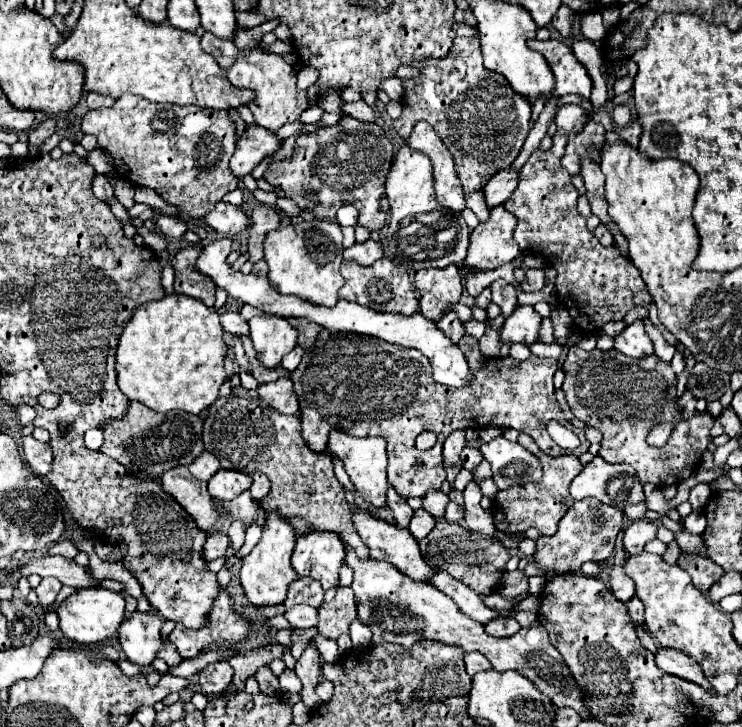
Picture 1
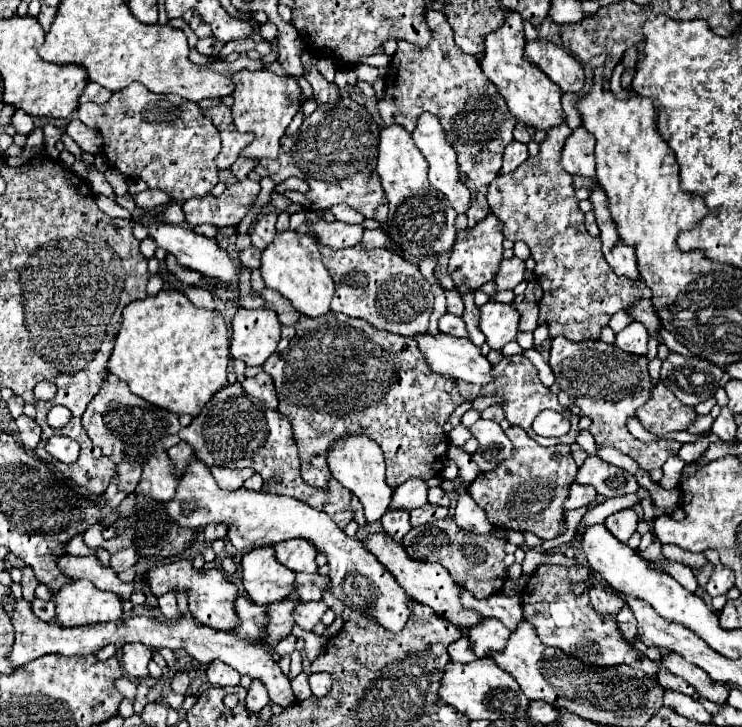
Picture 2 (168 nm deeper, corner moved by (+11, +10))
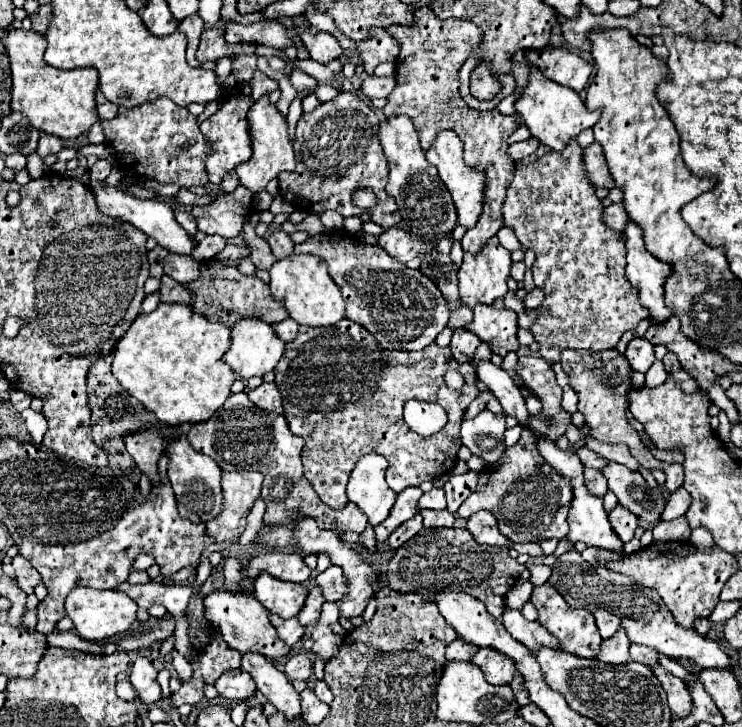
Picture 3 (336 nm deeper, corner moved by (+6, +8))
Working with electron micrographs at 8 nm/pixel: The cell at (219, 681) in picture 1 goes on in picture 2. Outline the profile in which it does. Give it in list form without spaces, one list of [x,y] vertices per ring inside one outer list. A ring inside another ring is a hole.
[[[211,662],[207,666],[207,678],[213,686],[237,686],[241,676],[237,674],[237,670],[233,670],[231,666],[225,666],[223,662]]]

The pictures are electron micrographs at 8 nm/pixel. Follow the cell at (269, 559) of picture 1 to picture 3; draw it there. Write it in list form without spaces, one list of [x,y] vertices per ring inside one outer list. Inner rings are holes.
[[[260,572],[254,580],[254,596],[258,598],[258,602],[280,618],[296,616],[304,606],[306,594],[308,590],[304,588],[304,584],[278,580],[268,572]]]

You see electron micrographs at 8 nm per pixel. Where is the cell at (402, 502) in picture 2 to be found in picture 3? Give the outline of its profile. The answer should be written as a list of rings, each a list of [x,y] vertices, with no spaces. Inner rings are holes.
[[[410,486],[410,488],[404,488],[398,498],[396,498],[396,504],[394,508],[390,510],[390,516],[378,524],[374,530],[376,530],[376,538],[378,542],[384,542],[388,540],[388,536],[402,524],[406,522],[408,518],[412,518],[416,512],[418,512],[418,500],[422,496],[422,490],[418,486]]]

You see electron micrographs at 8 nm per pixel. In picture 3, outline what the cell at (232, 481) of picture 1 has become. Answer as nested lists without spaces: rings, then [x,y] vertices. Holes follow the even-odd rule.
[[[222,472],[224,506],[218,518],[206,524],[206,532],[216,542],[240,538],[246,526],[246,516],[260,496],[262,474],[260,472]]]

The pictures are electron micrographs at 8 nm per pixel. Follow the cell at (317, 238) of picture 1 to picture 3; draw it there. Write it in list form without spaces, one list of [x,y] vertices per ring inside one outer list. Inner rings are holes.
[[[292,254],[272,264],[270,292],[274,300],[284,300],[284,306],[298,324],[306,326],[332,326],[344,318],[344,300],[340,288],[330,278],[326,262],[314,254]]]

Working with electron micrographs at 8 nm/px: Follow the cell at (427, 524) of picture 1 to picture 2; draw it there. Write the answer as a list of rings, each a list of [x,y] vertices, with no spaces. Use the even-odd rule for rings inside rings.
[[[425,504],[425,506],[421,506],[421,508],[417,508],[417,510],[411,512],[411,524],[413,526],[423,526],[423,524],[435,522],[435,520],[445,518],[445,516],[447,516],[447,508]]]

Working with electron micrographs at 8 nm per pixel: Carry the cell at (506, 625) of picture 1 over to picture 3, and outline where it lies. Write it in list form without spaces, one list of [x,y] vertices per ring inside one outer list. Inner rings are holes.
[[[480,648],[476,656],[472,658],[476,666],[482,668],[486,680],[490,684],[508,684],[514,676],[514,662],[508,656],[502,656],[502,652],[494,652],[492,648]]]

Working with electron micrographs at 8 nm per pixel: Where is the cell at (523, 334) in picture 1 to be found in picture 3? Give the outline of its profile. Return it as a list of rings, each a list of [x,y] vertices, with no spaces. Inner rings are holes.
[[[478,304],[474,308],[474,320],[466,326],[466,330],[474,332],[480,340],[488,342],[492,352],[506,356],[512,350],[518,350],[518,318],[516,312],[506,308],[498,310],[488,304]]]

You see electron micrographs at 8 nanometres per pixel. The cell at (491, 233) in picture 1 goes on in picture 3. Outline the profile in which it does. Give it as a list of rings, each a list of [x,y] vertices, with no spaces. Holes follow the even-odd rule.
[[[492,236],[486,242],[486,248],[482,248],[482,252],[464,252],[464,262],[458,270],[458,288],[462,302],[474,308],[476,304],[492,304],[496,298],[504,298],[504,294],[508,292],[506,280],[510,278],[510,264],[510,252],[500,246],[498,236]]]

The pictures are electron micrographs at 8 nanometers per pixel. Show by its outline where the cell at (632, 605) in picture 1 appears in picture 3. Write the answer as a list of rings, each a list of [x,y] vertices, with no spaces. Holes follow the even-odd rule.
[[[618,628],[618,632],[612,638],[602,642],[602,652],[598,654],[598,660],[608,664],[626,664],[630,662],[628,648],[630,648],[630,640],[626,636],[626,630]]]

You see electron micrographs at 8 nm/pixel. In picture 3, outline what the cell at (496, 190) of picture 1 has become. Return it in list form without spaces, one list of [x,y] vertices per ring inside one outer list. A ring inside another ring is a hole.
[[[530,138],[530,140],[526,140],[526,142],[510,144],[510,146],[508,146],[508,156],[510,156],[514,162],[520,162],[522,158],[534,154],[534,152],[538,150],[538,146],[540,146],[540,142],[538,142],[536,138]]]

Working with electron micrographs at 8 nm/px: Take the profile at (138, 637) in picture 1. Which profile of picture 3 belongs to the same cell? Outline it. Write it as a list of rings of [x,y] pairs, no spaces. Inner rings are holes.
[[[138,656],[130,668],[130,684],[134,686],[144,706],[150,706],[162,698],[162,690],[160,684],[156,682],[156,674],[158,670],[154,668],[152,660],[144,656]]]

